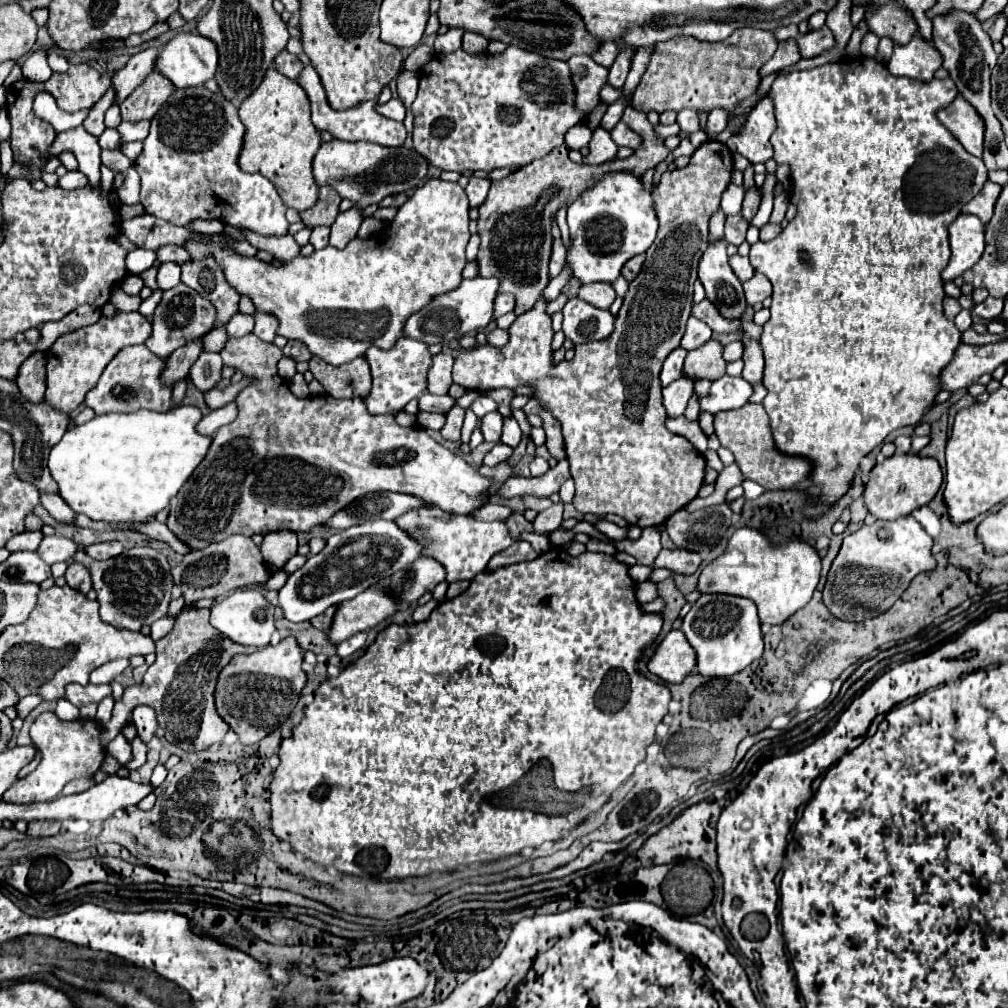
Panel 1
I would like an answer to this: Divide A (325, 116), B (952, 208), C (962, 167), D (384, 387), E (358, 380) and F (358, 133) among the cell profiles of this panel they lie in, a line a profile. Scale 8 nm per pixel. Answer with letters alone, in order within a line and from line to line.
A F
B C
D
E

